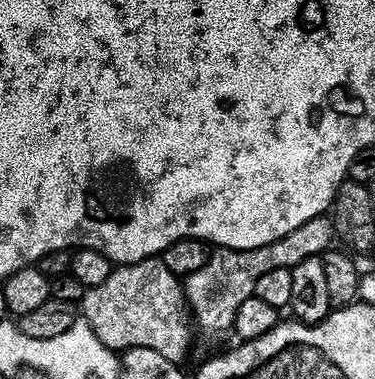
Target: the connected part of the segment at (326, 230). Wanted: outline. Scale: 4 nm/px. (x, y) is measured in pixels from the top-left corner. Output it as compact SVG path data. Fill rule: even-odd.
M328 216L311 219L311 223L303 223L295 231L291 231L283 239L271 243L267 247L259 247L251 251L239 251L238 249L218 248L210 256L210 259L199 271L195 271L190 277L184 278L183 292L187 298L191 317L198 321L209 333L221 333L232 330L235 315L247 299L255 295L259 279L267 275L267 271L287 269L292 271L312 257L321 257L330 252L329 245L335 241L333 222Z

